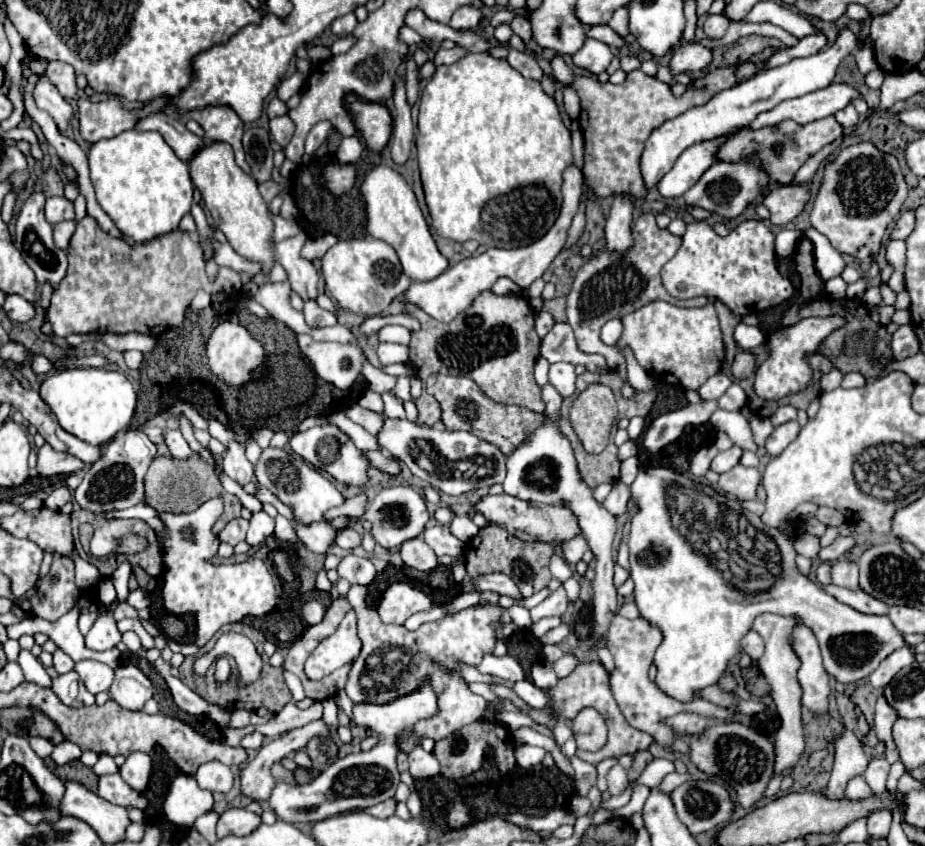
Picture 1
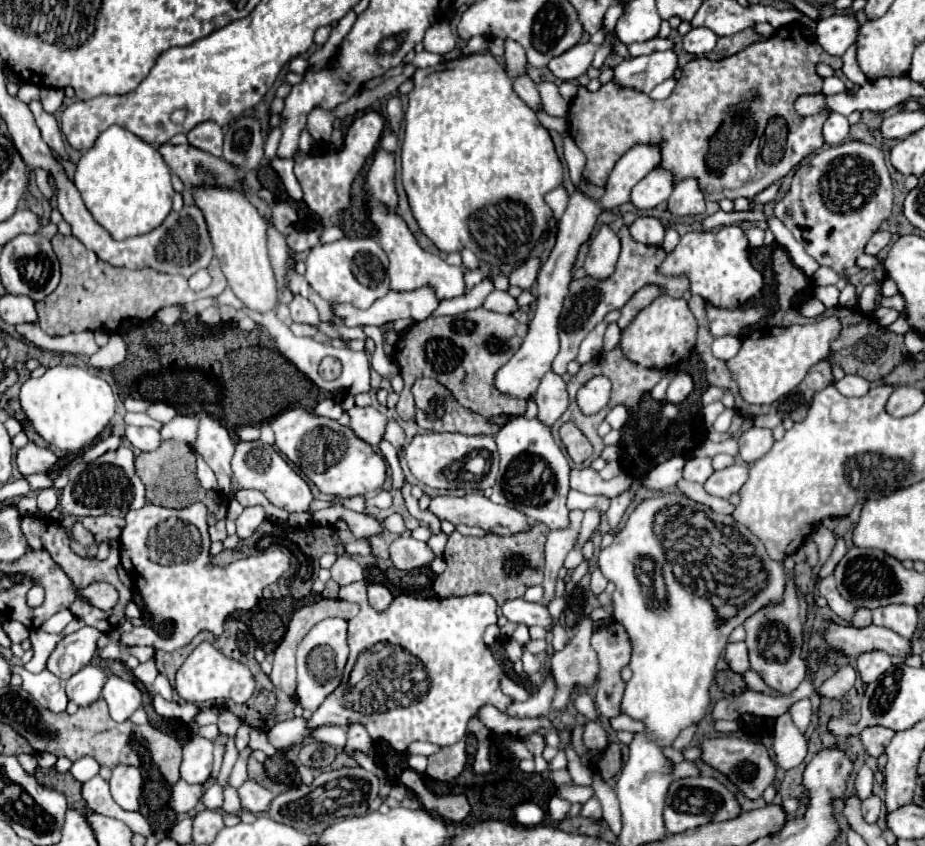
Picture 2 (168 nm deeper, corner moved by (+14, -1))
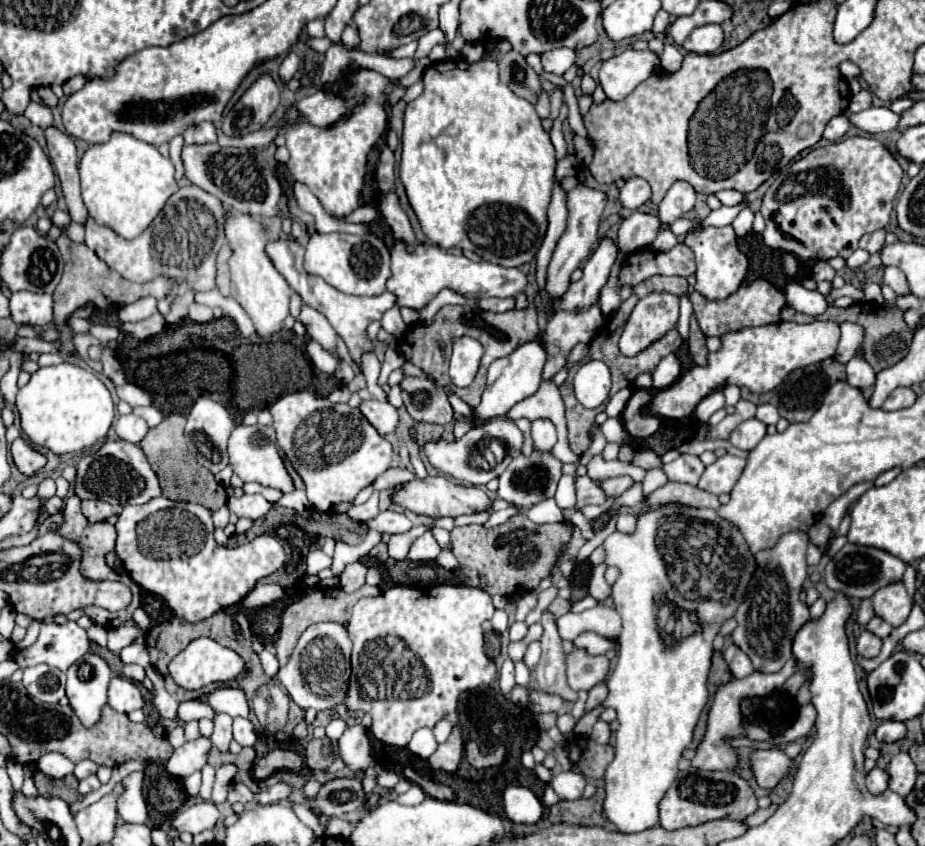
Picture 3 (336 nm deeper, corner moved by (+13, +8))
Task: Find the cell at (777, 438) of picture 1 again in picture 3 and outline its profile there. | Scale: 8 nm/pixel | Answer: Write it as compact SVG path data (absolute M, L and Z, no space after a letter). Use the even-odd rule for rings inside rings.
M751 418L751 420L741 422L729 434L729 442L741 450L753 450L759 444L759 440L765 436L765 430L767 430L767 426L763 422L759 422L757 418Z

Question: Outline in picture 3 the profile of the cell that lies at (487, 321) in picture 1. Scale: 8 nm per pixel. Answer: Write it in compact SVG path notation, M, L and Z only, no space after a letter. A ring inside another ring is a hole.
M443 306L437 312L431 326L415 324L415 334L413 334L413 326L409 326L409 330L403 334L399 346L401 346L401 352L403 352L405 360L413 362L425 374L433 376L433 380L439 386L455 392L469 406L477 406L479 398L483 394L485 374L487 374L489 364L493 360L497 360L497 358L509 356L517 346L535 340L537 334L539 334L539 314L537 314L535 306L527 306L525 310L509 310L509 312L503 312L503 314L483 312L477 306ZM457 336L471 336L471 338L479 340L483 344L483 348L485 348L479 372L477 372L475 380L467 388L453 386L451 380L449 380L449 374L447 374L447 362L449 362L449 356L451 356L451 338L457 338ZM413 344L415 344L415 350L413 350Z

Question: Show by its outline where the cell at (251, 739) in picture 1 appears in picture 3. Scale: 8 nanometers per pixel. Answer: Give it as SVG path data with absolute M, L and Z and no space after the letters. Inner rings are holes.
M235 718L233 722L233 740L241 746L253 746L255 744L255 728L247 718Z

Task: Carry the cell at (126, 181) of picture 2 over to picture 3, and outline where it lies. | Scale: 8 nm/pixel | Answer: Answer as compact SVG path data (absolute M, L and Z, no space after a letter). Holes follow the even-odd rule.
M113 134L107 144L89 146L79 162L79 174L83 204L89 216L97 224L111 228L123 240L137 238L179 188L171 160L163 158L155 146L131 134Z

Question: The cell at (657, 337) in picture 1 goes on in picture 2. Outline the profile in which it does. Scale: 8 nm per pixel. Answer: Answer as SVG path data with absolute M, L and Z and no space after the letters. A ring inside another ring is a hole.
M668 295L656 297L648 307L644 307L634 321L622 331L622 353L632 363L648 369L672 369L678 361L686 359L696 347L698 323L692 315L686 299L672 299Z

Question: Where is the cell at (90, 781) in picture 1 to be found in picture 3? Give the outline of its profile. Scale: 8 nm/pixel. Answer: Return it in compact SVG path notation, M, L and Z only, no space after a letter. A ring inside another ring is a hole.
M37 770L33 780L35 780L37 792L41 796L57 796L57 798L63 798L69 804L75 802L75 800L81 800L81 794L77 792L79 780L75 776L65 776L61 780L49 780L43 772Z

